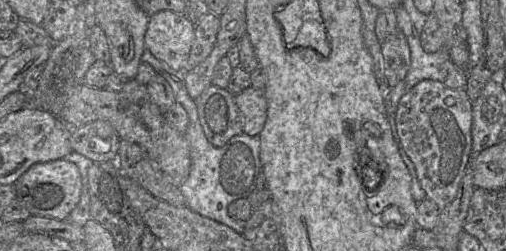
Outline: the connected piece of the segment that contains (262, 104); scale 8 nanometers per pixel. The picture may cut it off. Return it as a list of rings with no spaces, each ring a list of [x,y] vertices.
[[[249,87],[235,95],[235,101],[244,116],[244,134],[259,136],[267,119],[267,99],[264,90]]]

